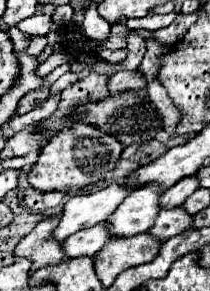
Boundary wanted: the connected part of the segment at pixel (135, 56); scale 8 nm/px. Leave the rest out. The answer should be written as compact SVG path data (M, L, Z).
M130 31L130 35L128 35L128 57L124 59L124 63L120 63L120 71L122 69L138 69L144 53L146 53L144 39Z

